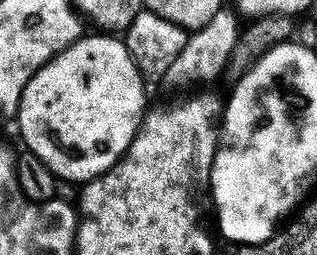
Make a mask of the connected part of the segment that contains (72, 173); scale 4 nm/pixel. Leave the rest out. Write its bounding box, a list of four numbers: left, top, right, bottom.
[18,36,146,183]

